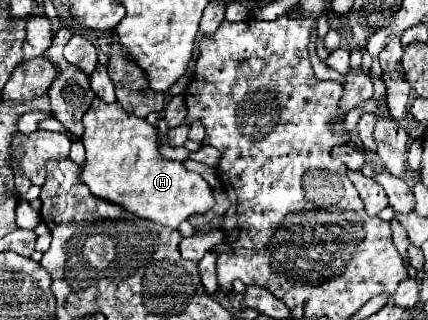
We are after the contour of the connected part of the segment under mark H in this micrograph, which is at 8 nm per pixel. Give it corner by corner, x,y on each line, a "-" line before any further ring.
95,98
87,114
83,116
83,126
85,126
85,134
81,142
85,144
85,150
87,150
87,162
81,168
83,170
81,180
89,186
91,194
123,206
125,210
137,214
139,218
151,220
161,226
169,226
169,228
179,228
179,224
187,220
189,216
205,214
215,206
211,186
199,174
185,170
181,162
163,158
157,144
157,130
147,120
125,112
125,108
119,102
107,104
101,98

